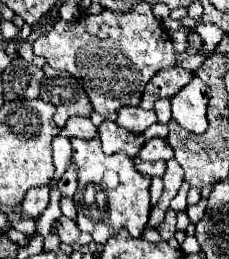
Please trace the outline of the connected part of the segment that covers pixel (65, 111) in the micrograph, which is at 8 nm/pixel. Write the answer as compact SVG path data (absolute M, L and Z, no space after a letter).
M44 66L44 80L40 84L40 98L56 106L54 122L62 128L70 116L90 116L92 104L74 76Z

